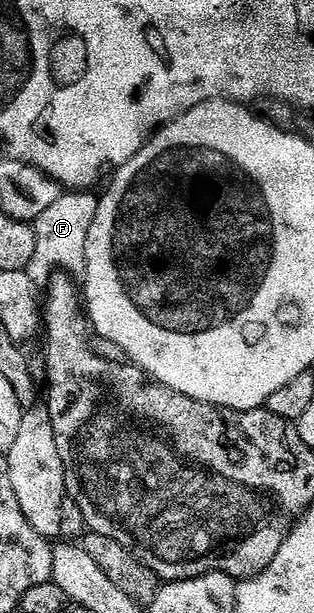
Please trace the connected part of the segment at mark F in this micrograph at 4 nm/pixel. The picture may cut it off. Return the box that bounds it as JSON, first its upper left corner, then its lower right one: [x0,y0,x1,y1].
[25,190,97,285]

